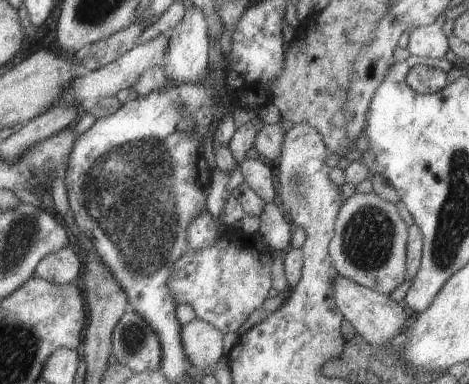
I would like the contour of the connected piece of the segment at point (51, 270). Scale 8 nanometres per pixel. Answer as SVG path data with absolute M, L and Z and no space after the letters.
M65 245L59 251L45 255L35 265L34 275L53 285L67 285L67 283L74 283L81 276L79 271L77 255L69 245Z

